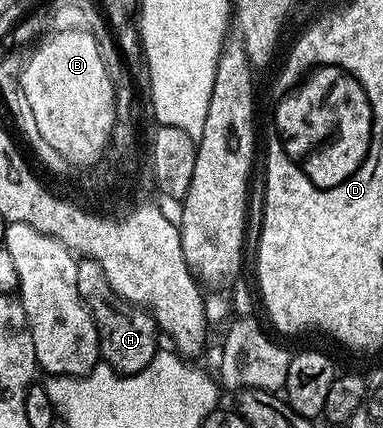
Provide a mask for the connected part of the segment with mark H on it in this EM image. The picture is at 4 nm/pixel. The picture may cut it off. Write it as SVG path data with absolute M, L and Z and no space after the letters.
M80 259L77 264L77 294L81 294L83 304L91 312L93 322L99 335L99 354L110 368L116 372L132 376L135 372L145 370L156 354L155 336L157 325L154 316L136 304L131 304L109 286L105 270L95 260Z

